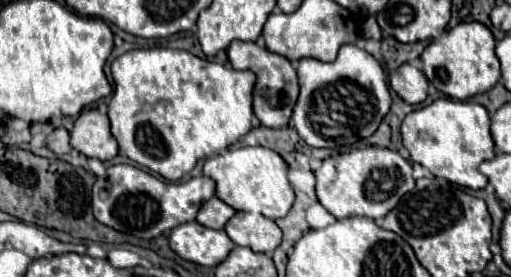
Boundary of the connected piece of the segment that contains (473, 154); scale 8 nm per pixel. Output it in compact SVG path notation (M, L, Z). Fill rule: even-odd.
M437 99L431 105L411 111L401 125L403 147L411 153L411 161L429 169L435 177L443 177L467 189L485 189L487 177L479 173L479 165L495 157L495 143L491 137L491 119L483 105L473 101Z

